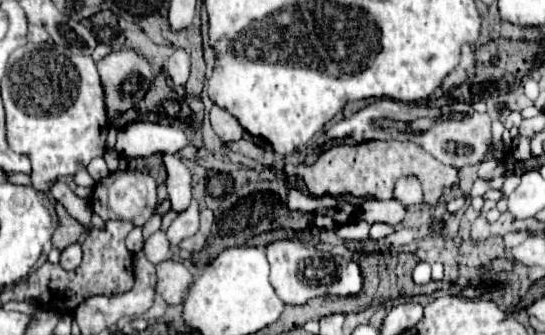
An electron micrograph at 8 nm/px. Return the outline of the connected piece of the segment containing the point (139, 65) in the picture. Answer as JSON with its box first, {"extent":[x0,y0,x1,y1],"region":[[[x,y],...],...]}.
{"extent":[98,49,152,123],"region":[[[120,49],[120,51],[112,51],[110,55],[106,55],[98,63],[98,73],[100,73],[104,95],[106,95],[106,113],[108,113],[110,123],[114,123],[114,117],[136,107],[136,103],[146,95],[152,83],[150,63],[132,49]]]}

